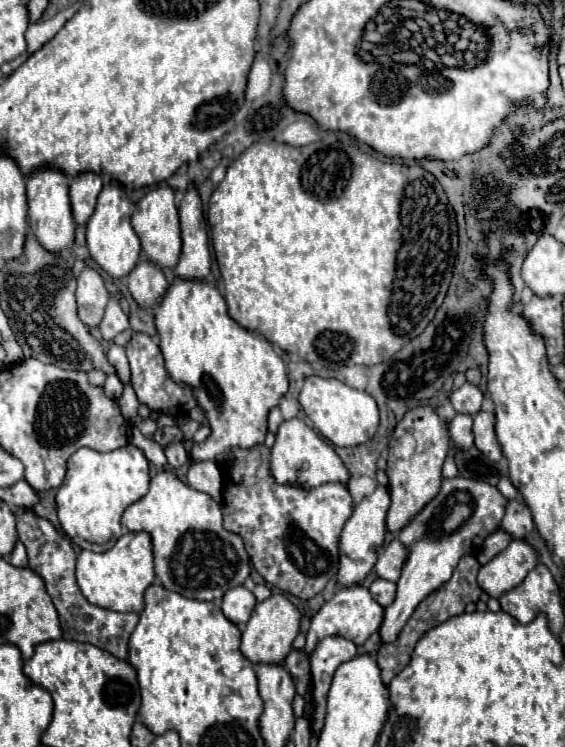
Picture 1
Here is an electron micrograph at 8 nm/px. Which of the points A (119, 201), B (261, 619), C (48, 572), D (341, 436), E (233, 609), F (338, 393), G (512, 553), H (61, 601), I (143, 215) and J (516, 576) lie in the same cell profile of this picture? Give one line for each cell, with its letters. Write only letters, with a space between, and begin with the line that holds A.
A
B
C H
D F
E
G J
I

